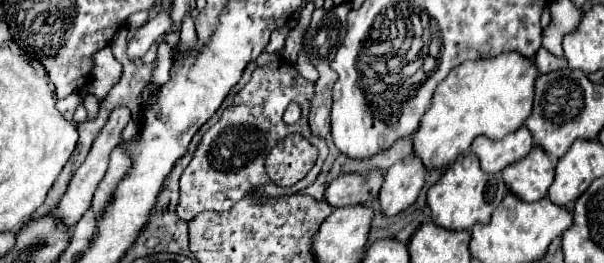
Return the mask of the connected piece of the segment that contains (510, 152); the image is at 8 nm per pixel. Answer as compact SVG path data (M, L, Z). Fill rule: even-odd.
M519 127L515 133L507 135L507 139L493 141L489 137L477 137L471 145L471 151L479 157L481 169L487 173L499 173L507 165L517 163L527 157L533 149L533 137L527 127Z

